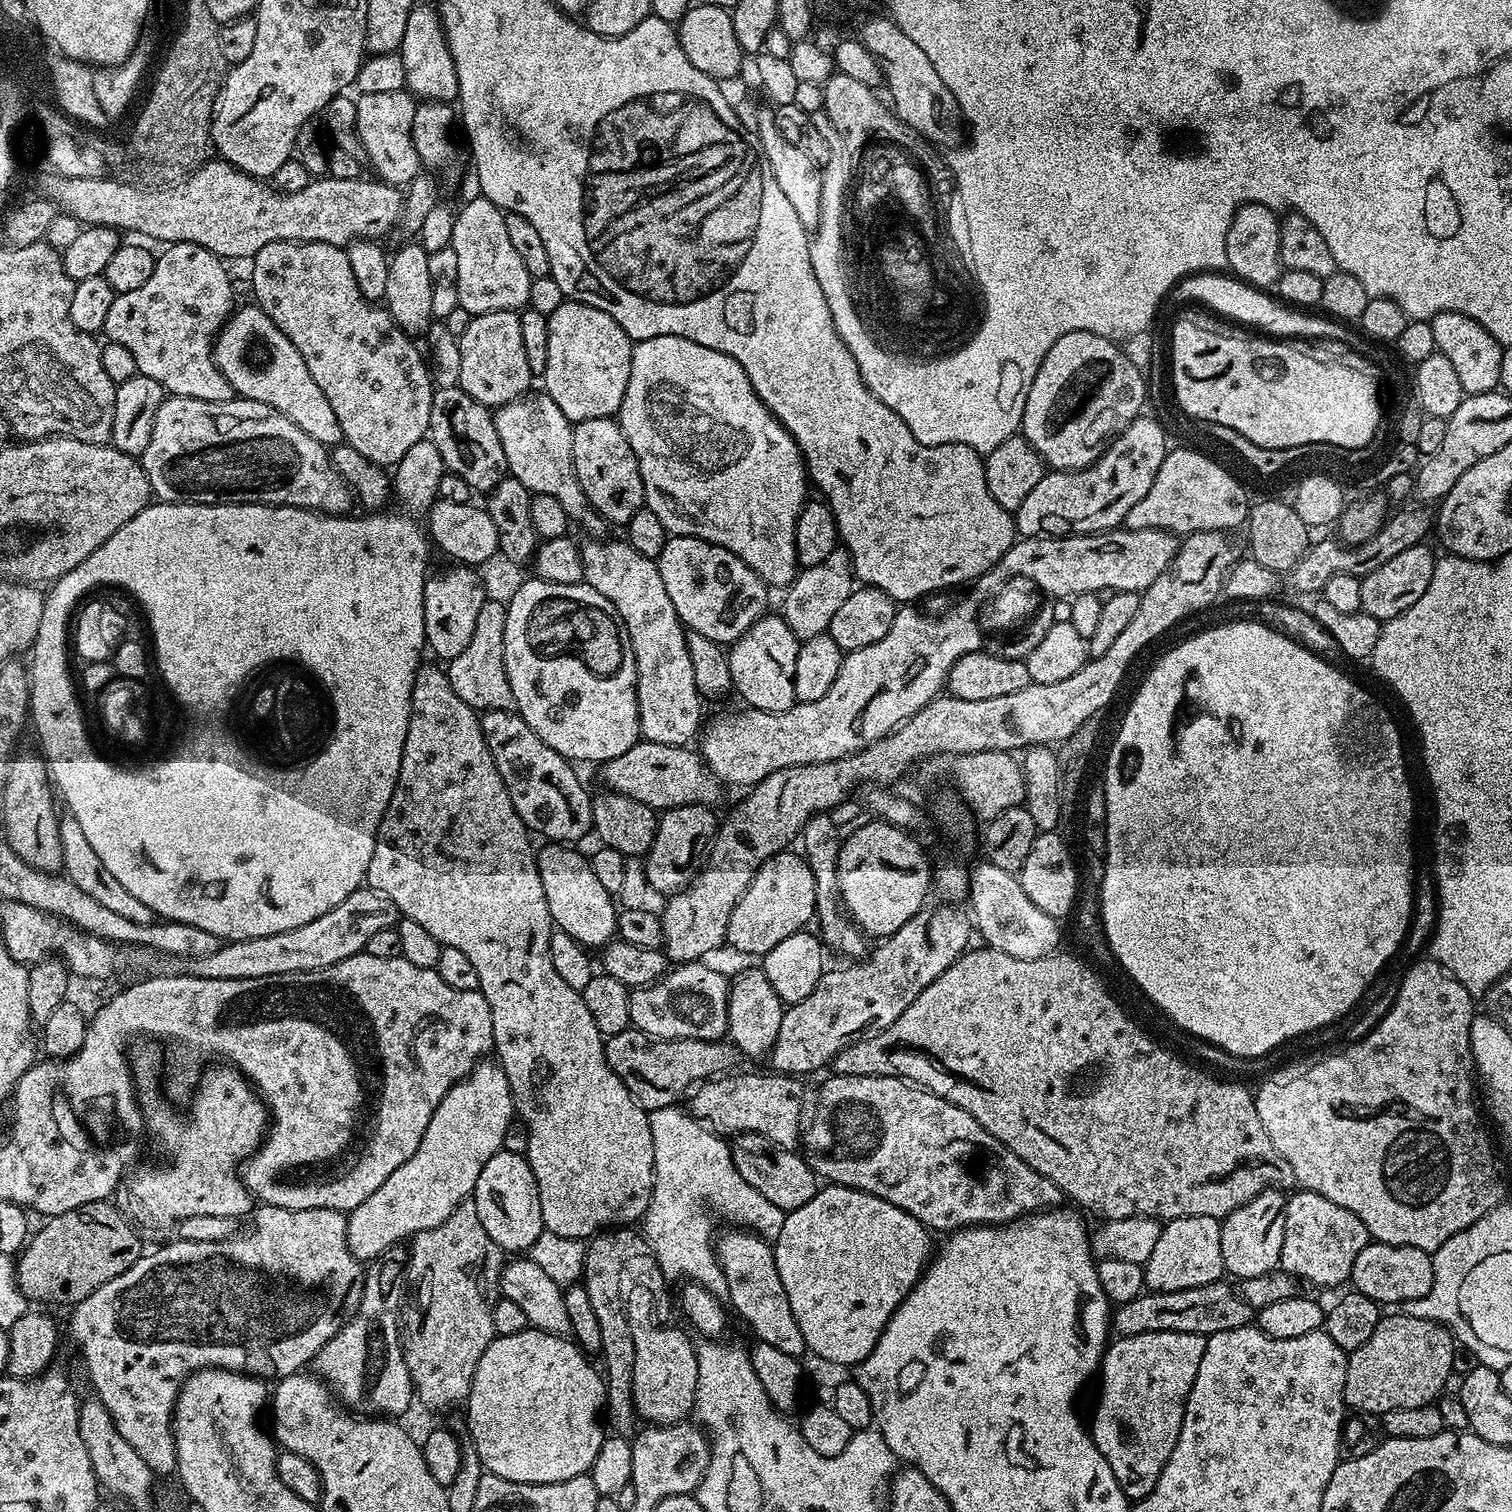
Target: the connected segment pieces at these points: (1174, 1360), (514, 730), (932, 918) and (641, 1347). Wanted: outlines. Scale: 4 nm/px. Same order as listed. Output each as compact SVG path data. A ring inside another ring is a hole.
M1143 1332L1121 1336L1113 1339L1105 1348L1098 1373L1100 1397L1092 1412L1090 1435L1102 1458L1110 1462L1110 1470L1114 1470L1114 1478L1118 1478L1118 1486L1122 1486L1129 1501L1140 1500L1154 1490L1154 1482L1158 1482L1162 1466L1166 1466L1178 1442L1184 1421L1184 1407L1194 1386L1194 1374L1198 1374L1198 1362L1202 1362L1205 1350L1205 1337L1181 1332Z
M490 710L480 716L482 734L486 738L486 746L498 766L498 774L502 774L502 782L510 794L510 802L514 802L514 810L518 818L528 827L529 833L537 837L545 836L548 842L576 842L584 835L593 831L592 826L592 796L584 789L580 776L573 765L562 754L550 750L528 723L515 710Z
M941 903L941 908L925 907L906 926L881 939L864 962L848 962L845 968L825 971L818 986L802 1002L785 1007L782 1026L770 1053L777 1073L803 1077L803 1072L826 1068L839 1052L865 1035L873 1036L898 1022L898 1014L938 978L969 947L974 925L969 913Z
M638 1326L634 1330L633 1406L641 1421L652 1426L687 1421L696 1407L698 1358L696 1344L680 1328L673 1326Z

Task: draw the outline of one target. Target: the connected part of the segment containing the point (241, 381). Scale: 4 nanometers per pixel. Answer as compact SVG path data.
M259 306L252 308L237 307L228 317L227 324L220 330L214 345L214 355L218 370L230 382L233 393L237 397L254 402L266 402L266 406L274 406L278 414L290 418L298 430L310 434L314 442L325 446L335 446L344 439L342 426L338 426L338 418L326 402L326 394L322 394L318 382L310 378L310 370L306 370L306 362L302 362L302 354L274 326L274 322Z

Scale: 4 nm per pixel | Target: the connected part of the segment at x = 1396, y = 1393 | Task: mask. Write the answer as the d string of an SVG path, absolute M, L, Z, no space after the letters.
M1397 1314L1385 1315L1374 1334L1350 1353L1346 1366L1345 1405L1353 1413L1383 1417L1390 1410L1431 1404L1445 1391L1458 1345L1443 1324Z

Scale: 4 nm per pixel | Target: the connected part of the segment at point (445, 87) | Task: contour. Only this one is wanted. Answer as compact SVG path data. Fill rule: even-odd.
M417 2L410 10L410 19L406 22L406 34L402 37L399 50L402 66L406 69L405 89L417 101L437 100L443 104L452 104L459 97L458 70L450 54L448 39L444 33L444 24L439 11L424 2Z

